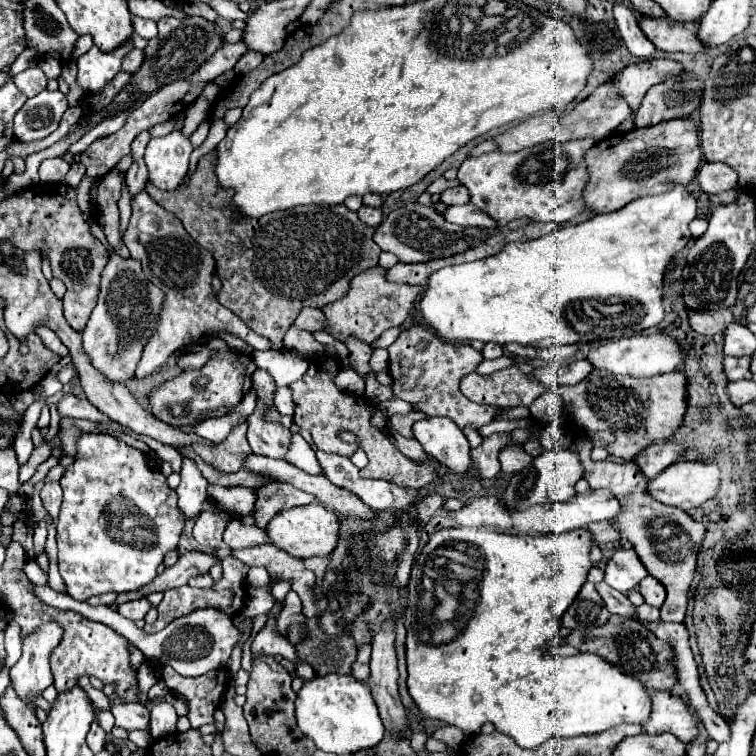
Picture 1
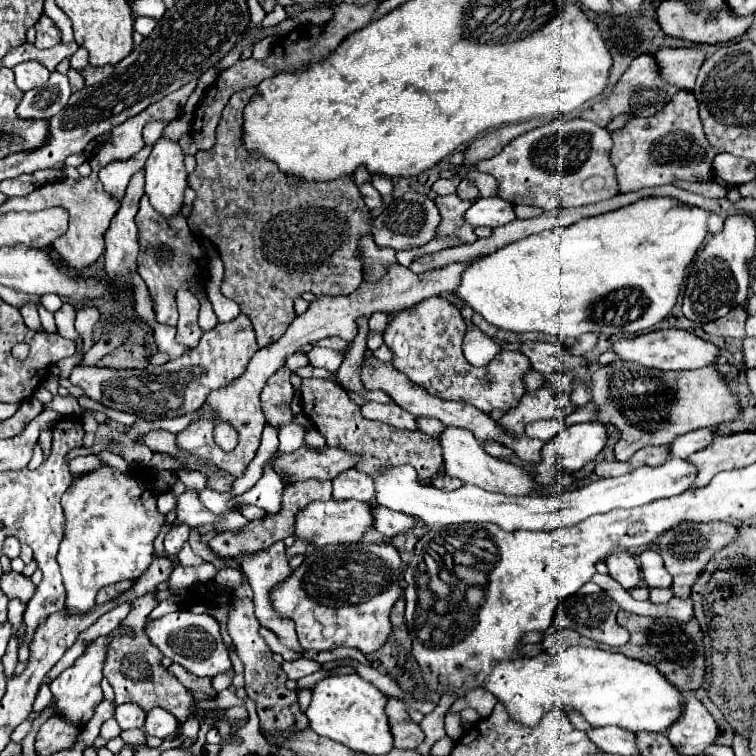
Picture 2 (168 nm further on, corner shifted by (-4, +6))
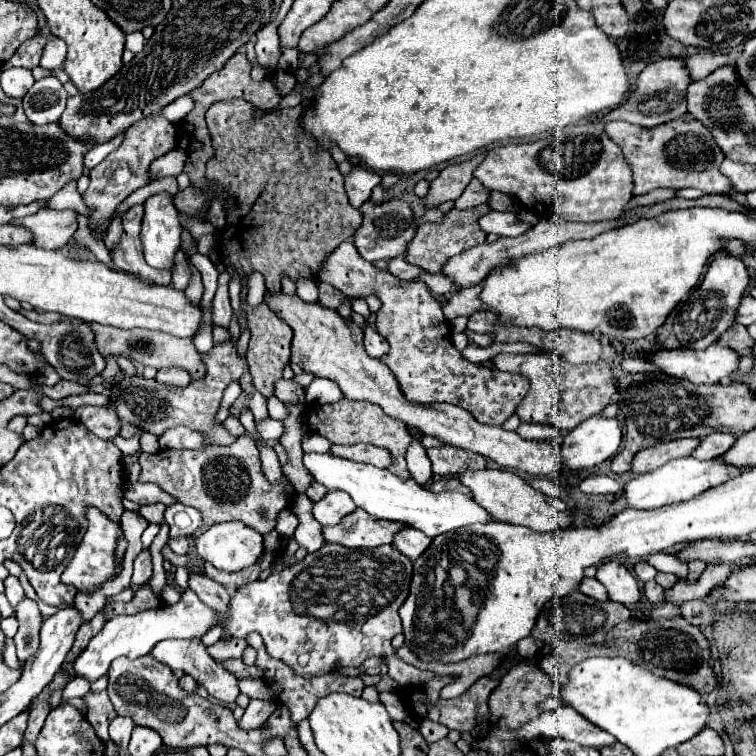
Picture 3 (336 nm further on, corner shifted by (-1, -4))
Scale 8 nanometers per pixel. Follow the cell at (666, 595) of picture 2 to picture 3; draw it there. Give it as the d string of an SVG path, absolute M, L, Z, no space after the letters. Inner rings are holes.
M655 580L645 582L645 584L643 584L643 592L645 592L645 598L647 598L651 604L663 602L663 592L665 592L665 590L663 590Z

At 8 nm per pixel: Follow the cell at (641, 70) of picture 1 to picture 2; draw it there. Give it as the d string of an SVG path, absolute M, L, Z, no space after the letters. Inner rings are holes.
M682 46L682 48L662 48L652 54L658 64L658 74L674 84L678 90L694 90L696 76L700 72L706 54L702 50Z

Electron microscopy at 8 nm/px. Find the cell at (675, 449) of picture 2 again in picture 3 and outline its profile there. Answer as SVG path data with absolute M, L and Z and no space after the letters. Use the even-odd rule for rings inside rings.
M709 434L707 438L701 438L699 448L693 452L693 456L697 460L709 460L709 458L719 458L723 456L733 444L735 444L735 436L731 434Z

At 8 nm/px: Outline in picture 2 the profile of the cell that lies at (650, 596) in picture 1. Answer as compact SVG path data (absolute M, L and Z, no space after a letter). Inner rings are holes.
M644 550L640 554L640 568L642 576L648 588L670 588L672 586L672 576L666 572L662 564L662 556L654 550Z

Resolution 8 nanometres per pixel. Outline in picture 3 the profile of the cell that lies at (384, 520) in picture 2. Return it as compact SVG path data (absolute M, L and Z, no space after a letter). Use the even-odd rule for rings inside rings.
M411 528L399 532L399 534L395 536L395 542L393 542L393 546L395 546L399 552L403 552L409 560L417 560L419 554L423 554L423 550L427 550L429 544L431 544L431 538L427 538L427 536L425 536L423 532L419 532L419 530L411 530Z

